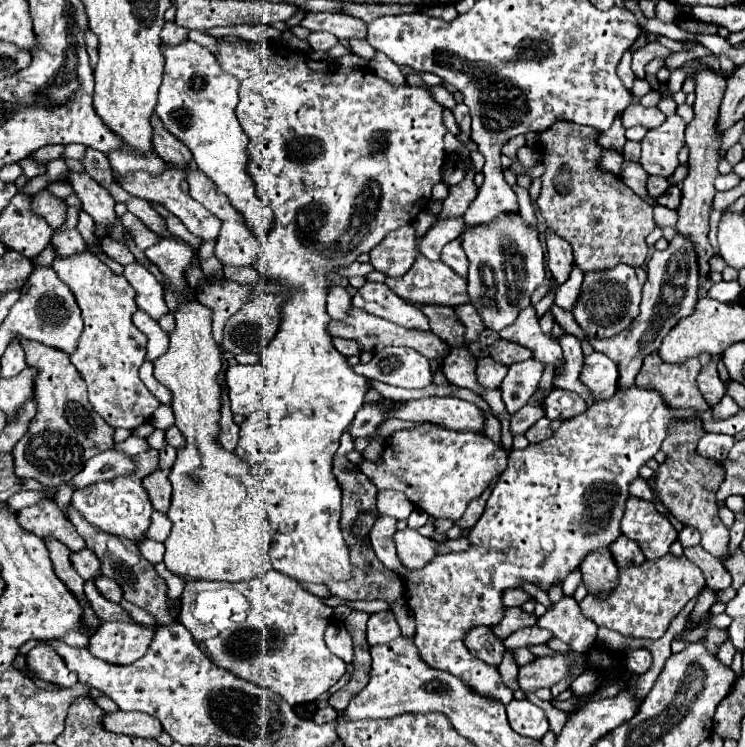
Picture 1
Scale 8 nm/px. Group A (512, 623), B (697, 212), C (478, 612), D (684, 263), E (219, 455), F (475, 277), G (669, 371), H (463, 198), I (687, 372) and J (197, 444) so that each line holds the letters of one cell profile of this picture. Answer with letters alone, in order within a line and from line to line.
A
B
C
D
E J
F
G I
H

